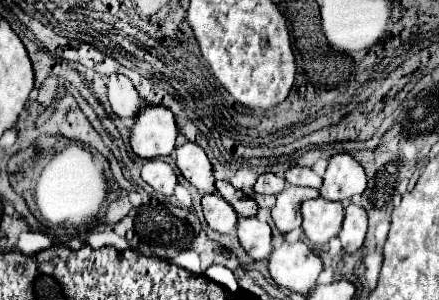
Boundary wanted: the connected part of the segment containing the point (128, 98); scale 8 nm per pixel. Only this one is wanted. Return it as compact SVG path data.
M109 75L107 77L107 97L109 97L113 113L119 119L133 121L133 117L139 113L141 97L125 75Z

